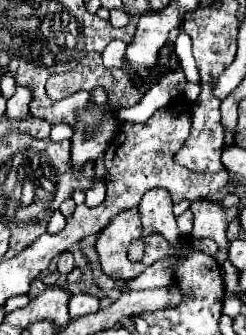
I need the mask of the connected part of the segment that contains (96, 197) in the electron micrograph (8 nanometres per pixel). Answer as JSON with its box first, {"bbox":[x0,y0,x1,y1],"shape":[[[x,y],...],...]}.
{"bbox":[86,180,106,208],"shape":[[[102,180],[92,182],[92,186],[86,190],[86,206],[94,208],[98,204],[102,204],[106,198],[106,184]]]}

